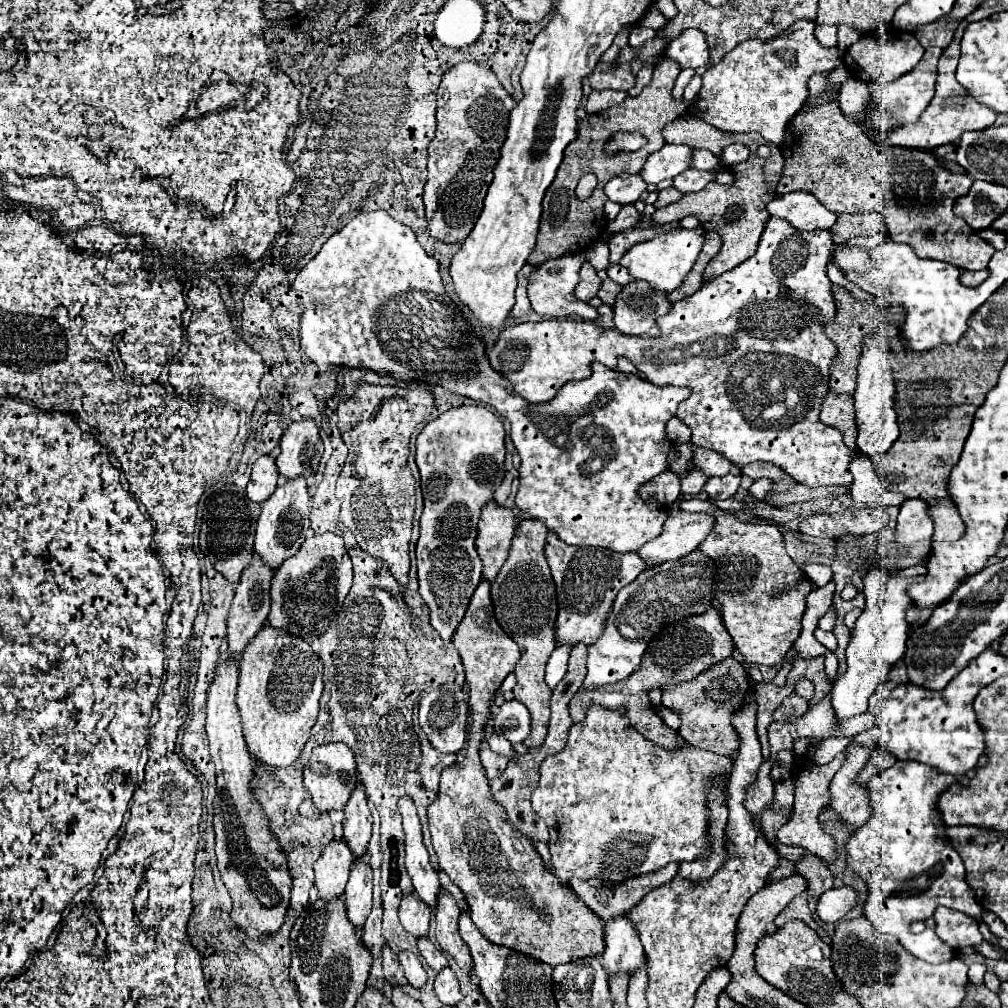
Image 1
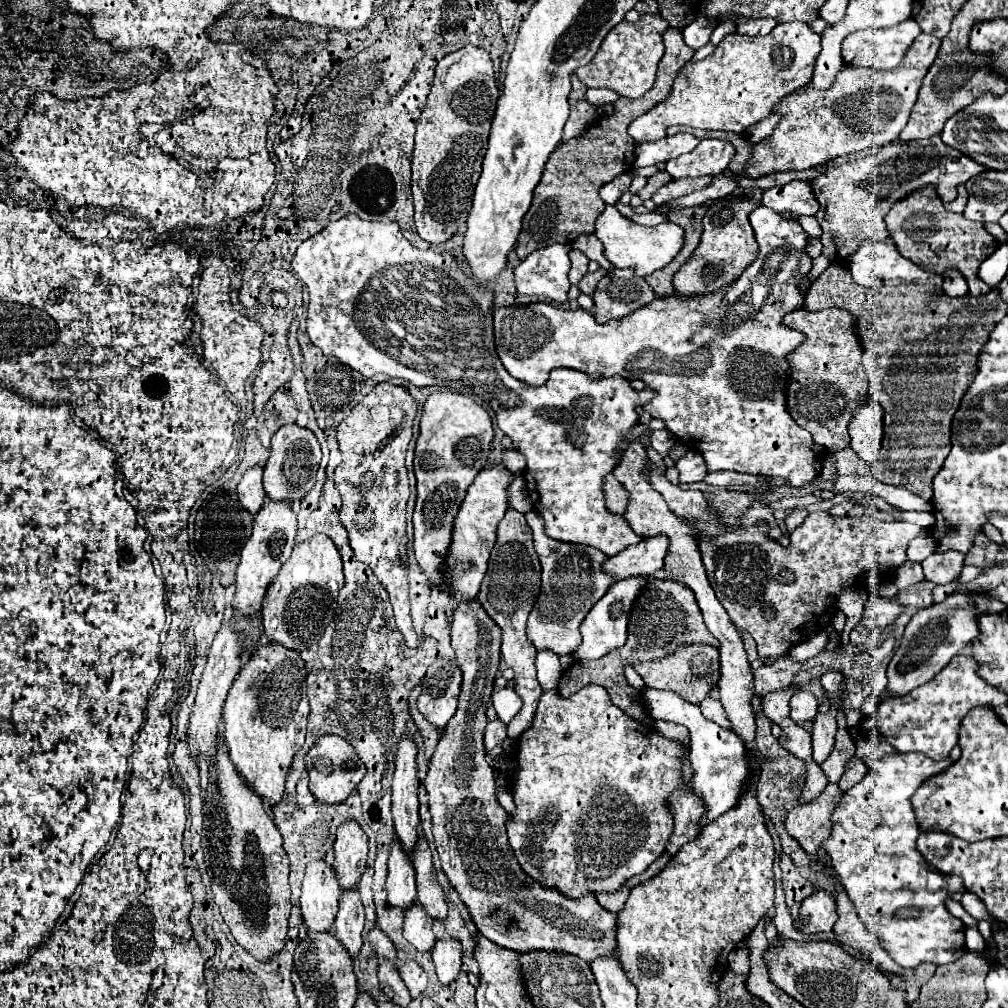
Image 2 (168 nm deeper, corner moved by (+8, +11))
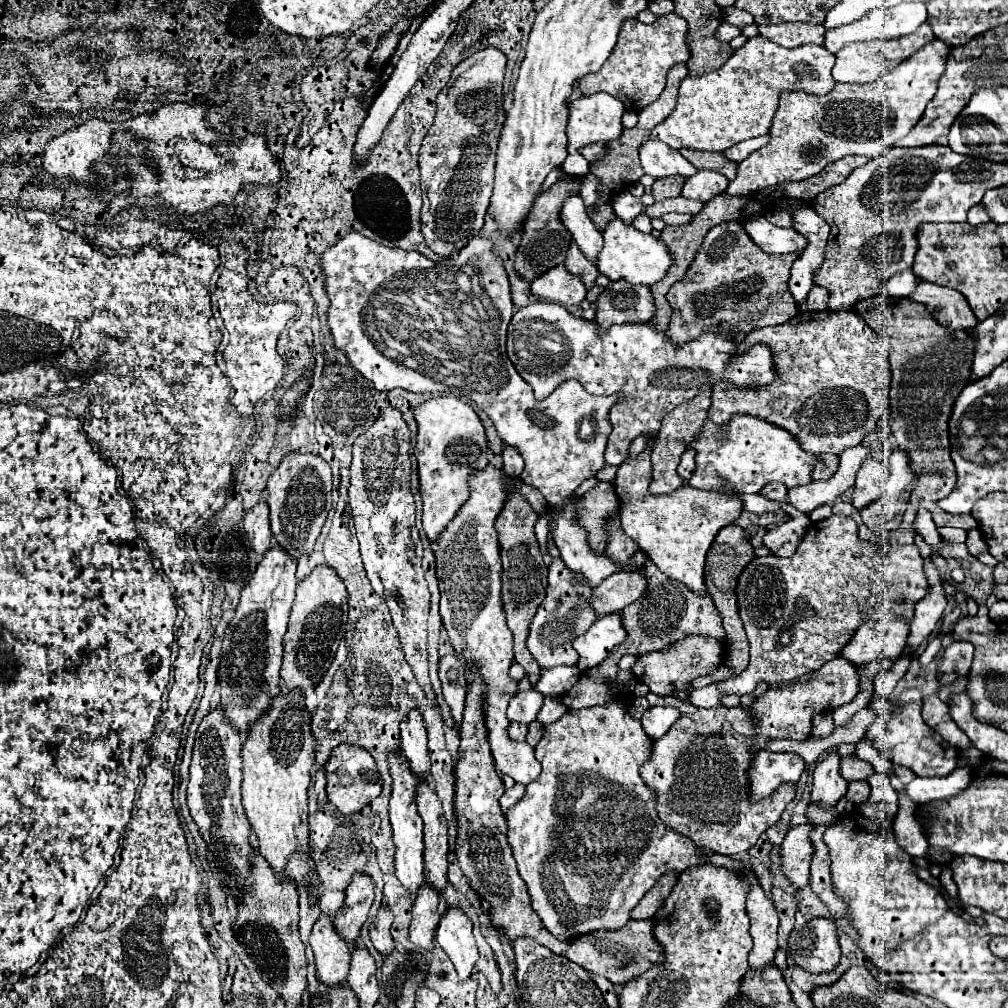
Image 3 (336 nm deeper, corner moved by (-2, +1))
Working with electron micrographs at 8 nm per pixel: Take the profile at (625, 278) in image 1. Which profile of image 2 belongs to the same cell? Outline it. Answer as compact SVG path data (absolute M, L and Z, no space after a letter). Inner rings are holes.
M584 234L584 236L578 236L578 240L574 240L572 248L580 250L582 254L588 256L588 260L594 260L600 264L600 268L604 270L612 270L612 266L608 264L608 260L604 258L604 252L602 252L602 242L594 236L594 234Z

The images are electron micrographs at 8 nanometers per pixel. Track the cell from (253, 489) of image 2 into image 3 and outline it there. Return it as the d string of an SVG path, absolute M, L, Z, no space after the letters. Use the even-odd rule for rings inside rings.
M260 500L254 508L250 508L244 514L244 530L258 554L264 554L270 546L270 518L268 518L268 506L264 500Z

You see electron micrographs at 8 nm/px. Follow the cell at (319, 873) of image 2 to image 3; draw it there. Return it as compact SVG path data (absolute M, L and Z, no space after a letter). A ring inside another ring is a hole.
M322 912L310 932L310 948L314 952L318 978L330 986L344 982L348 976L350 948L346 946L346 952L342 954L342 944L344 940L336 930L334 920L330 918L330 914Z

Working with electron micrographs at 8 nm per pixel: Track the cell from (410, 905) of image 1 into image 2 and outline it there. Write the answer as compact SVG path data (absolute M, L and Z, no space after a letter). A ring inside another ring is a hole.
M394 838L390 844L390 858L388 858L388 902L398 908L408 908L416 900L416 882L414 882L414 868L410 864L410 856L400 846L400 840Z

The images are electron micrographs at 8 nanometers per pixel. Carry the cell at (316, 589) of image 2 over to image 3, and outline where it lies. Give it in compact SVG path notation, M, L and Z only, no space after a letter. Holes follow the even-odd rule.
M316 566L296 588L296 600L290 610L290 622L288 622L288 632L284 636L284 660L282 660L282 670L280 676L286 686L298 686L306 690L306 686L318 684L324 672L328 670L330 662L334 660L336 648L340 640L346 634L346 622L348 622L348 590L344 582L340 580L338 572L330 566Z

